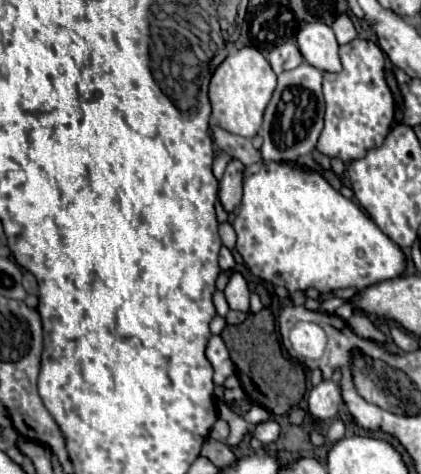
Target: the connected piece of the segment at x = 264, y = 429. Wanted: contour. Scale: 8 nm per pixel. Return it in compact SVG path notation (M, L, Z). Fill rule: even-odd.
M271 419L271 421L265 421L265 423L259 423L257 429L255 429L255 437L261 441L261 443L275 443L277 437L279 437L279 425Z

